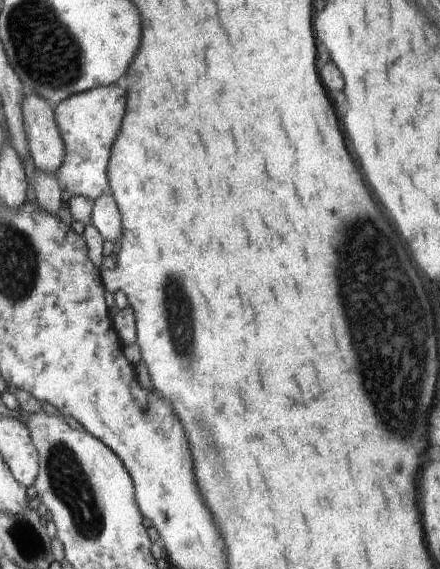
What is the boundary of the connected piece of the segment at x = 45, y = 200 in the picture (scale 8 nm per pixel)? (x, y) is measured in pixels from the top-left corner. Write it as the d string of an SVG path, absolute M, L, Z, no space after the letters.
M36 171L34 177L32 177L32 185L34 185L38 205L46 213L60 217L59 212L62 207L62 191L64 188L57 175Z

